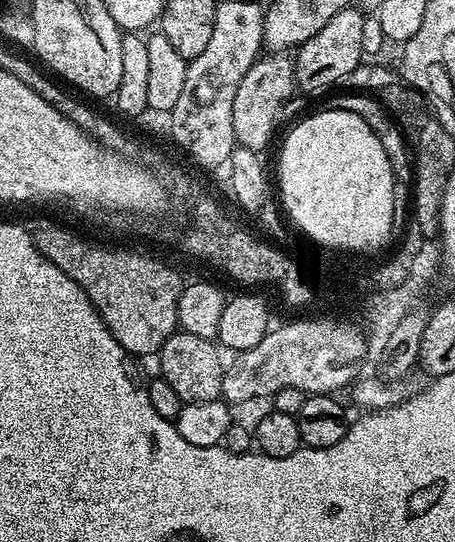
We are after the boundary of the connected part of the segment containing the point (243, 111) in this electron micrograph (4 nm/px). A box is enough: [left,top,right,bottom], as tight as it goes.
[234,52,294,152]

